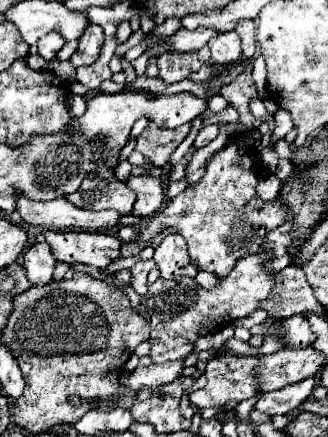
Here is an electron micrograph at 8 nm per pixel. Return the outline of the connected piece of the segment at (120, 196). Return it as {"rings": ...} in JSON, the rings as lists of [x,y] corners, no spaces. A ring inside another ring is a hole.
{"rings":[[[86,178],[74,194],[66,196],[74,206],[84,210],[116,210],[120,214],[130,214],[136,202],[136,194],[124,182],[106,182]]]}

